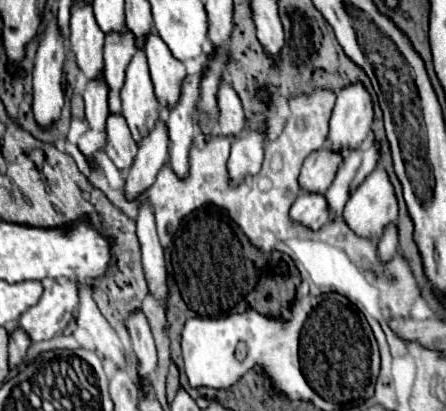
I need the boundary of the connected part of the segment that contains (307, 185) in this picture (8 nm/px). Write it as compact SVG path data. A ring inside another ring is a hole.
M327 146L321 148L319 152L313 152L303 162L303 170L299 176L301 186L309 192L323 194L331 186L341 162L343 162L343 156L339 156L339 152L331 152L331 148Z

